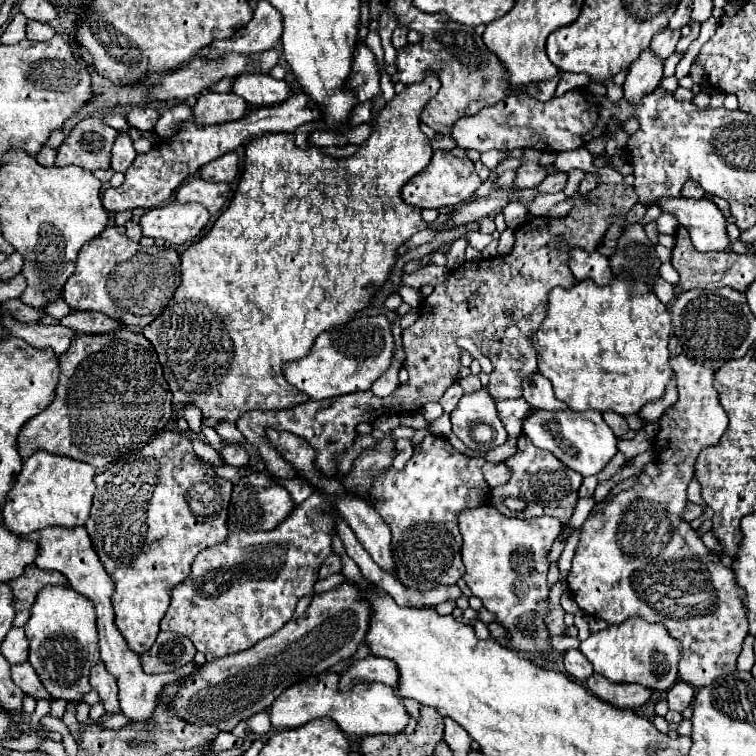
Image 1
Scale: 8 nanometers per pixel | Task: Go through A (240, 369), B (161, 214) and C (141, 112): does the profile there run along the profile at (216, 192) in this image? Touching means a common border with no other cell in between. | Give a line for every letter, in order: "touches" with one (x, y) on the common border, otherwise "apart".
A: touches (224, 207)
B: touches (194, 202)
C: apart

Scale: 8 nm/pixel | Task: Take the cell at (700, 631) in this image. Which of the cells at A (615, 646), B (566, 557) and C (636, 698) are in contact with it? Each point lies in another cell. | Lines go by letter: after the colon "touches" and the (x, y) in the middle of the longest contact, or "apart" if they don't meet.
A: touches (666, 630)
B: touches (574, 555)
C: apart

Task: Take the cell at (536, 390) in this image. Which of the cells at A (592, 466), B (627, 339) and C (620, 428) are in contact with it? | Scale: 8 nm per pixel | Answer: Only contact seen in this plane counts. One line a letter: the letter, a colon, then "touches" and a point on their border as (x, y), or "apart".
A: touches (550, 410)
B: touches (553, 389)
C: apart

